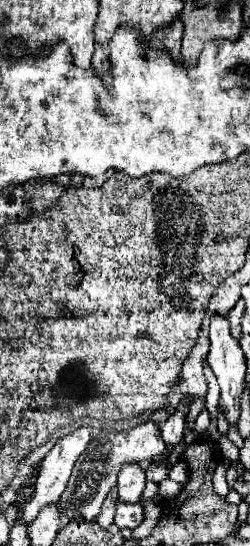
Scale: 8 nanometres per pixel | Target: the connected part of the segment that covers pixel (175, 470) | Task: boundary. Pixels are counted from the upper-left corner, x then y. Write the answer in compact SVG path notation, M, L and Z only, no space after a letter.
M165 460L165 467L167 467L169 471L169 477L173 481L179 483L179 484L184 484L186 481L188 481L188 467L187 465L179 461L175 465L172 466L172 464L168 461Z

